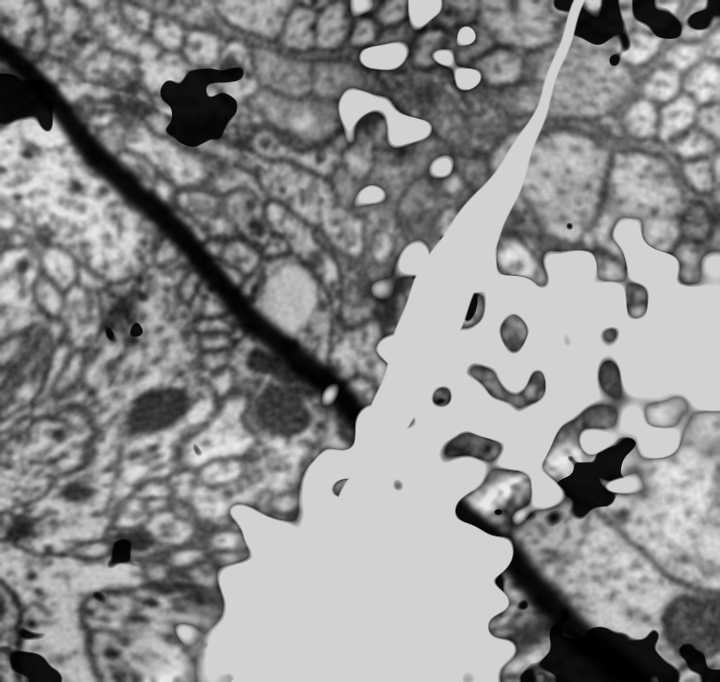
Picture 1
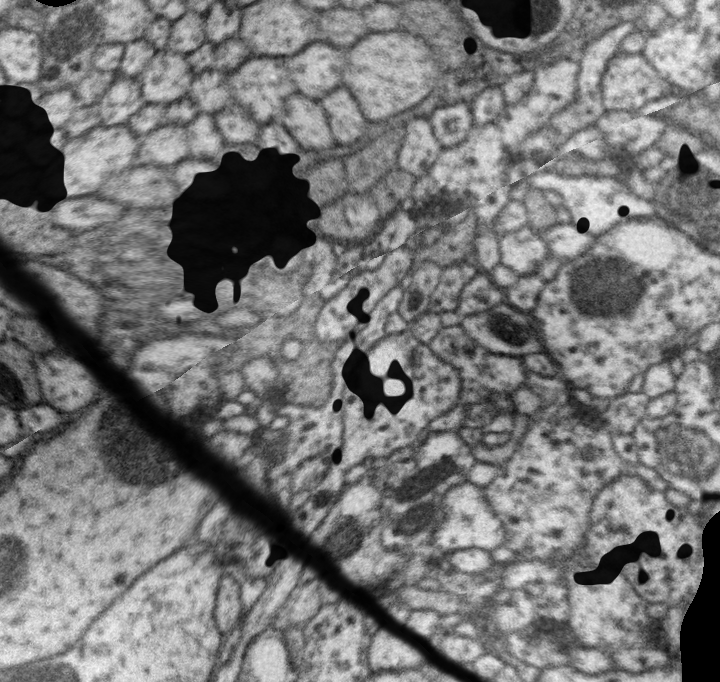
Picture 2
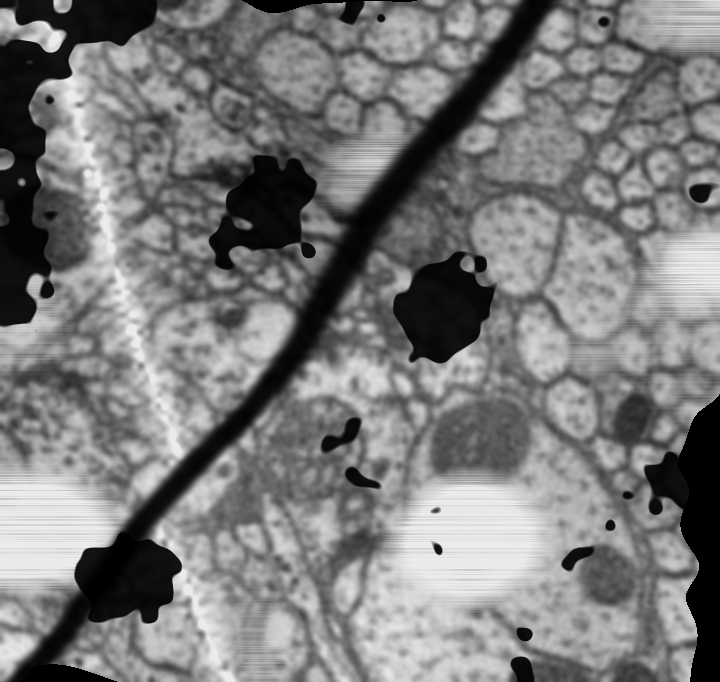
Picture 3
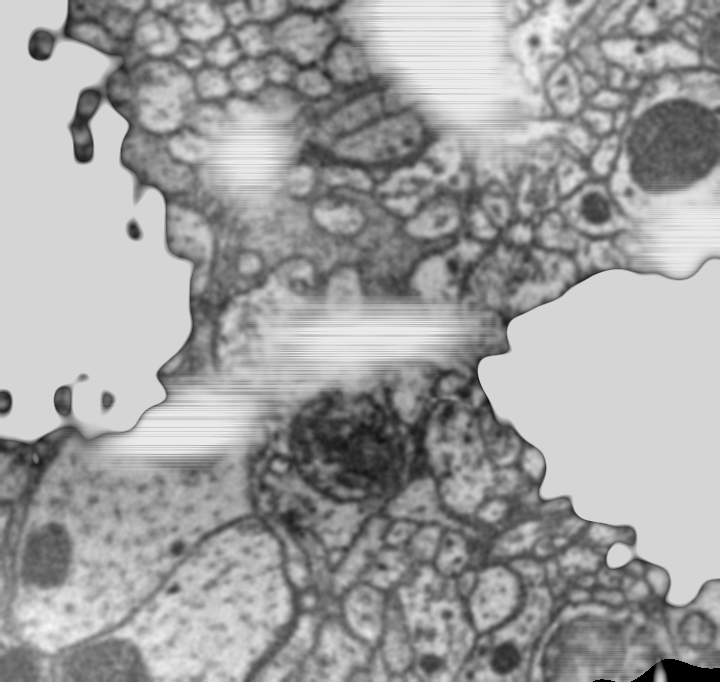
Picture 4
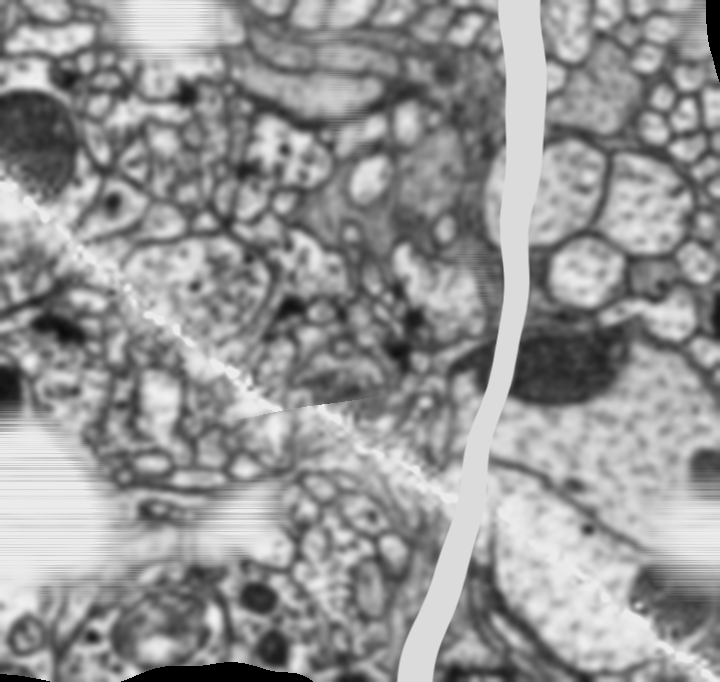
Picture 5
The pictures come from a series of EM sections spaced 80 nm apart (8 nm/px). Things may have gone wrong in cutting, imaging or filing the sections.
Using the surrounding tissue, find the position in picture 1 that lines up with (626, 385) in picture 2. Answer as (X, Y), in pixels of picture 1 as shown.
(88, 273)

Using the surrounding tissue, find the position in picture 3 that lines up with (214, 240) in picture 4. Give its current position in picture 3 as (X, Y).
(468, 235)

